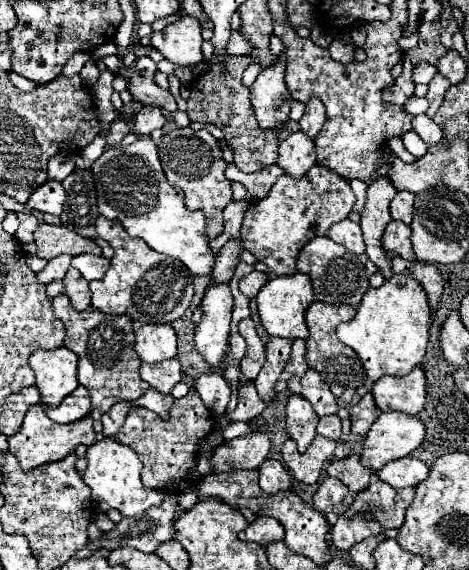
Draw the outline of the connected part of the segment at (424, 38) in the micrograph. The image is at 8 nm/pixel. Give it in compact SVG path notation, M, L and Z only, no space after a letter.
M436 17L434 21L420 21L418 25L418 45L416 49L406 51L404 55L412 61L412 67L420 65L420 63L432 63L438 65L438 59L442 55L446 55L446 49L440 43L440 17Z

